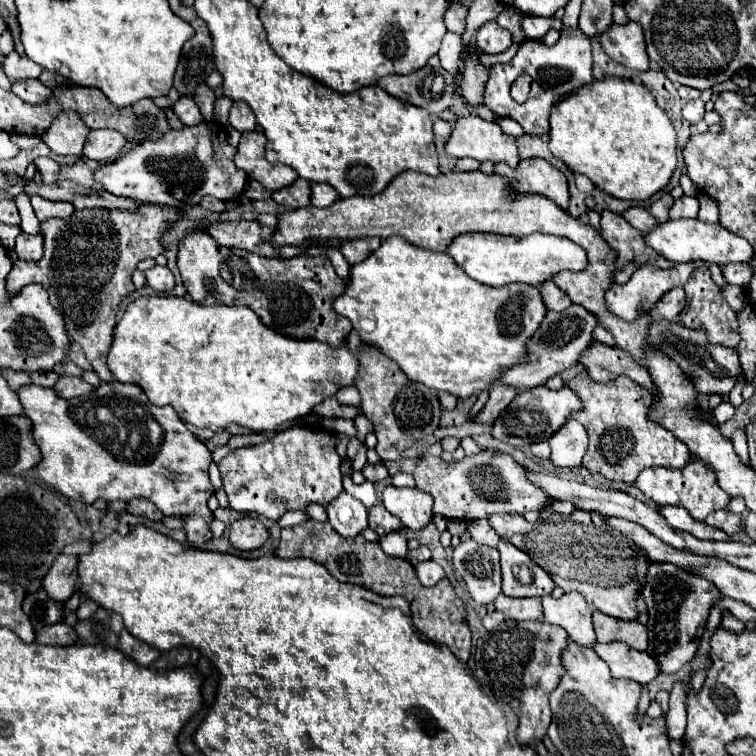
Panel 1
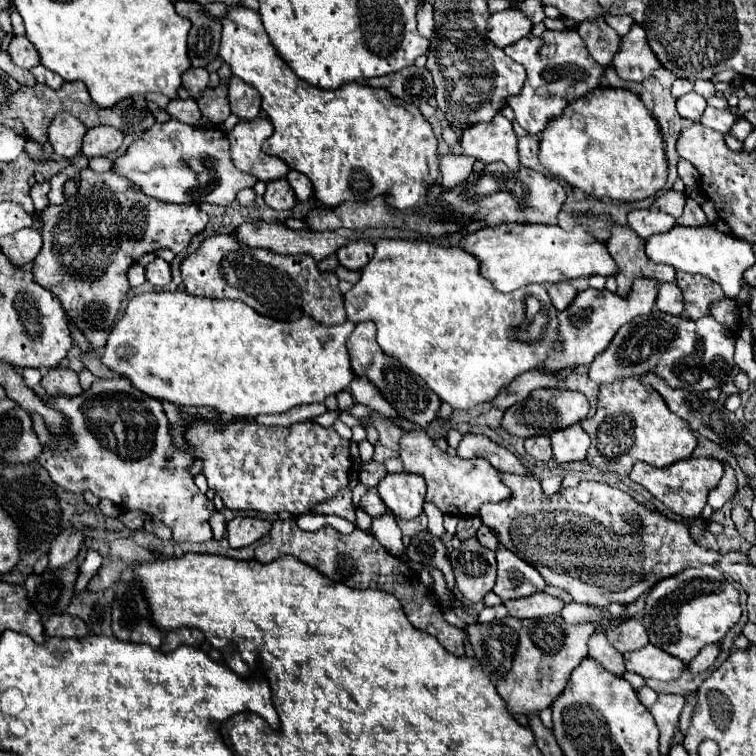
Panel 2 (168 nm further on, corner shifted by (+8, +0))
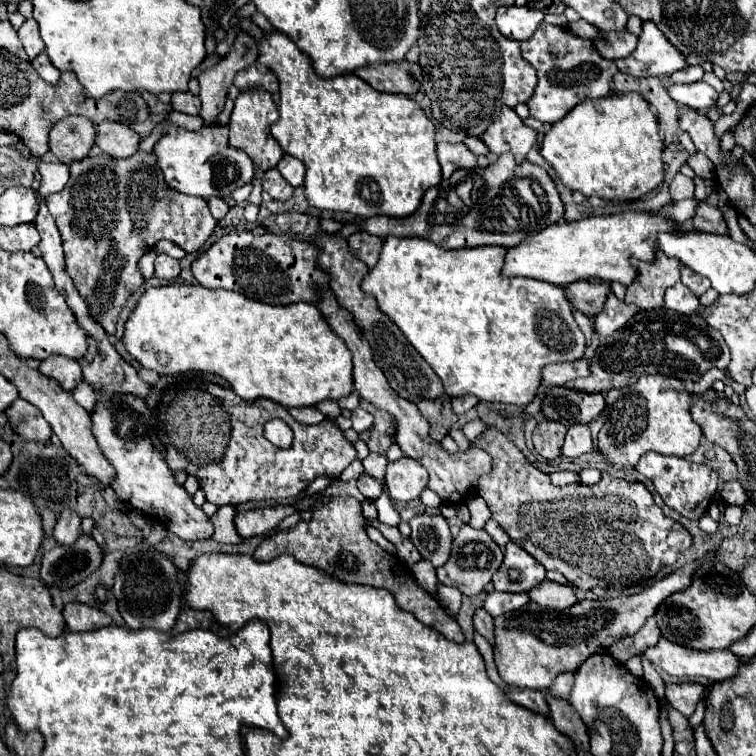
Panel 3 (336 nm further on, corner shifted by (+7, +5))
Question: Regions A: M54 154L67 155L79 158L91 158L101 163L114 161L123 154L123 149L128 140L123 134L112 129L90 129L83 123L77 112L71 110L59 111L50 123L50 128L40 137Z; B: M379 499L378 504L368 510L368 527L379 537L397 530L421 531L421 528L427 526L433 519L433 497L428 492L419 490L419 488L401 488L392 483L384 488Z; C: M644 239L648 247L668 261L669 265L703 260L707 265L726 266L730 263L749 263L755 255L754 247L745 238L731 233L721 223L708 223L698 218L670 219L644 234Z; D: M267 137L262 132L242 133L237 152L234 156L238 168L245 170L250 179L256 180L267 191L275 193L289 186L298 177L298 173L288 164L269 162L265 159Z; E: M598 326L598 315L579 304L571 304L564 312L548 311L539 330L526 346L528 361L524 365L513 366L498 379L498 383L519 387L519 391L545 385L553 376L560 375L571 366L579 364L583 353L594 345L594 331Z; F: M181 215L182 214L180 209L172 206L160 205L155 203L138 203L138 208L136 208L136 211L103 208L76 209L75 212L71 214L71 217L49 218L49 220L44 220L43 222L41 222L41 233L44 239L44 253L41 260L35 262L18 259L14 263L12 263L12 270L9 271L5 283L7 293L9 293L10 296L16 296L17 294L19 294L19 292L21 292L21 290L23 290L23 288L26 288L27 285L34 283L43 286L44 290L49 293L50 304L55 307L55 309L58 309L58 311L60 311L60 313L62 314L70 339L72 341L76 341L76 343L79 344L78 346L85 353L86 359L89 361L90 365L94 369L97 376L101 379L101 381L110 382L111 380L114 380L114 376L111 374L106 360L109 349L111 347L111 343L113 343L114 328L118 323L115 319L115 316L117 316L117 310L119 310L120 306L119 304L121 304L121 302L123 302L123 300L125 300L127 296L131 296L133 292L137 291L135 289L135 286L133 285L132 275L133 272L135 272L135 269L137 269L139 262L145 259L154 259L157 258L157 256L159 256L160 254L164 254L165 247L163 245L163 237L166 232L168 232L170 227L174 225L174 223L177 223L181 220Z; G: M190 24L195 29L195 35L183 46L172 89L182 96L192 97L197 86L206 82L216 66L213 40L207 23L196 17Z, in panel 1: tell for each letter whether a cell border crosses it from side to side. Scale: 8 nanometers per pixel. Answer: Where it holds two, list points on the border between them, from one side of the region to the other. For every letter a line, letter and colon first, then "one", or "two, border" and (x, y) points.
A: two, border (90, 129), (81, 150), (82, 157)
B: two, border (380, 501), (401, 522), (403, 529)
C: one
D: one
E: one
F: one
G: one

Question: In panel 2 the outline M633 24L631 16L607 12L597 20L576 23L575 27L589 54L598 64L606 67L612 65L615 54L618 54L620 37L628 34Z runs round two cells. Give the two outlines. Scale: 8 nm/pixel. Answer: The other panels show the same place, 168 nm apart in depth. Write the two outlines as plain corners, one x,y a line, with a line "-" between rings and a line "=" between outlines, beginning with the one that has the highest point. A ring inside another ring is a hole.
607,12
604,15
605,20
609,26
613,27
617,31
617,34
620,34
620,37
625,36
629,33
629,29
634,24
633,18
628,15
614,15
=
600,16
597,20
588,20
576,23
575,25
577,32
581,36
583,42
585,42
585,47
591,56
596,60
598,64
603,67
612,65
614,61
615,54
618,54
620,46
620,34
613,27
607,24
604,16

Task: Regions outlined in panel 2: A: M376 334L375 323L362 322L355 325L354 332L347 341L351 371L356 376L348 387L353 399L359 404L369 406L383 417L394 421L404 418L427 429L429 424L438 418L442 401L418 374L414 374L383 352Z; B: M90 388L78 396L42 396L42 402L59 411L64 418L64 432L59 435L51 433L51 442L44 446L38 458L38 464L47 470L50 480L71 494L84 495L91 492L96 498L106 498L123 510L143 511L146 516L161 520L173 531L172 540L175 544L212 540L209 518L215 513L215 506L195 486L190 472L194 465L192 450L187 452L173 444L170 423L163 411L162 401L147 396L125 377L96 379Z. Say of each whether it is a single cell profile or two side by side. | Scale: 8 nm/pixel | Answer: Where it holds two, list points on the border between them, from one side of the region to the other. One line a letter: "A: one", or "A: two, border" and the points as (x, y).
A: two, border (356, 377), (368, 379), (400, 417)
B: one

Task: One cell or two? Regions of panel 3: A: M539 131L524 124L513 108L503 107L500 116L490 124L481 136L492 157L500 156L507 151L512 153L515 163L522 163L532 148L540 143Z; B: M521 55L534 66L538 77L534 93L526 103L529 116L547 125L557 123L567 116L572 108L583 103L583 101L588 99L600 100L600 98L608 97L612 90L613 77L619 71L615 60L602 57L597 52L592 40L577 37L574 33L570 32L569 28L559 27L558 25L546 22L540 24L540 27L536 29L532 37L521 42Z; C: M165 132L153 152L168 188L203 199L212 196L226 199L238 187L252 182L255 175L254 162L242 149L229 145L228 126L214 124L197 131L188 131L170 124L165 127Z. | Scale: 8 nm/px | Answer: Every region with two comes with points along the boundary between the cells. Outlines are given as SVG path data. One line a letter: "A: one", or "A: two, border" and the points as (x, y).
A: one
B: one
C: one

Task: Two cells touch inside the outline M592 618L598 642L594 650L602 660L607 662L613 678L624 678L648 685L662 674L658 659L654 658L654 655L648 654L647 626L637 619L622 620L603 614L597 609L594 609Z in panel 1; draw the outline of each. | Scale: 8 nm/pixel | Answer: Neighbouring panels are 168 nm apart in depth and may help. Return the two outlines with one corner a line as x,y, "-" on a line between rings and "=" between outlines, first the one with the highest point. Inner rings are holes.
594,609
592,618
598,643
624,642
635,650
648,651
648,627
639,620
622,620
597,609
=
624,642
597,643
594,650
607,662
613,678
648,685
662,674
654,655
630,648

